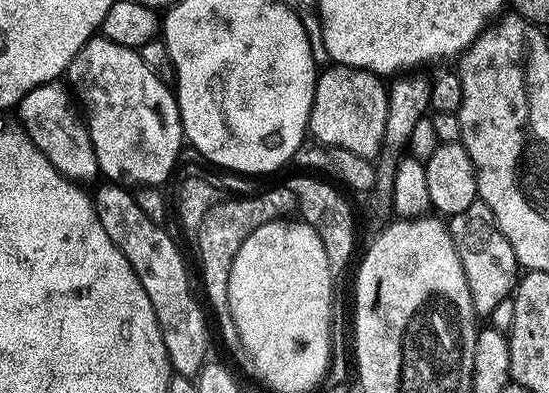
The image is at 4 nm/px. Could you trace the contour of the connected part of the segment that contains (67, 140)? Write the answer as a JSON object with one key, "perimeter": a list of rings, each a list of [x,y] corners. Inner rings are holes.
{"perimeter":[[[55,82],[33,88],[33,92],[19,101],[17,120],[23,125],[29,140],[33,140],[35,147],[43,153],[45,160],[49,160],[49,164],[53,164],[53,168],[57,168],[57,172],[76,184],[87,184],[83,182],[100,177],[97,152],[93,152],[86,121],[81,117],[72,95],[64,90]]]}

